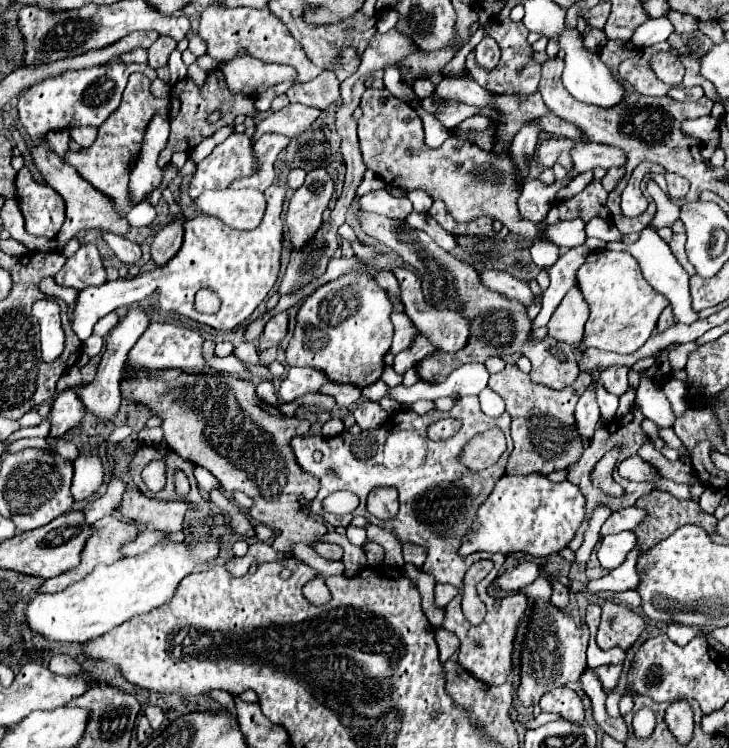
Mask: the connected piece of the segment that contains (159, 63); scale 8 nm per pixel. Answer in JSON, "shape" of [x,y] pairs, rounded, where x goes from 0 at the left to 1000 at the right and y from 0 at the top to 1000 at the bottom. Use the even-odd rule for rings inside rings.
{"shape":[[[219,47],[209,60],[206,60],[206,74],[203,74],[203,87],[209,92],[219,92],[228,87],[230,74],[241,66],[241,55],[236,55],[236,49],[230,47]]]}

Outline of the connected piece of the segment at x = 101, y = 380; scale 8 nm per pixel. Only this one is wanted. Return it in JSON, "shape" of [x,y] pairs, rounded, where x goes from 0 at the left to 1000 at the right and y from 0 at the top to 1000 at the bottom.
{"shape":[[[178,413],[176,421],[156,437],[156,443],[151,445],[148,456],[145,456],[145,464],[143,464],[143,472],[140,472],[140,480],[137,480],[137,488],[132,493],[132,504],[126,512],[121,515],[112,513],[110,492],[106,488],[100,488],[92,497],[89,497],[78,511],[77,525],[82,525],[93,517],[104,517],[104,525],[107,531],[112,533],[112,539],[121,544],[121,549],[126,549],[137,566],[154,566],[162,555],[162,547],[165,547],[165,507],[167,507],[167,488],[173,483],[173,475],[176,475],[176,467],[181,467],[181,461],[189,456],[192,445],[198,445],[198,440],[206,434],[206,424],[192,416],[192,413]]]}

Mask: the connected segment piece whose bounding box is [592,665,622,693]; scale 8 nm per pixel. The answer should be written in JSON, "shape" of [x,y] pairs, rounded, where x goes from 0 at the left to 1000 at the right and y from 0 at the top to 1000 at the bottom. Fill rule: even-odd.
{"shape":[[[834,889],[834,892],[818,892],[812,894],[815,902],[823,908],[829,924],[840,924],[848,913],[848,905],[850,905],[850,897],[853,897],[853,889]]]}

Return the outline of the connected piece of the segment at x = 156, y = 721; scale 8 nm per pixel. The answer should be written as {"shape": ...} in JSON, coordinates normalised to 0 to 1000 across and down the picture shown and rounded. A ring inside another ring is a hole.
{"shape":[[[200,945],[198,956],[203,959],[203,964],[206,964],[209,975],[217,975],[217,972],[222,969],[222,964],[225,964],[225,953],[222,953],[222,948],[219,948],[219,945]]]}

